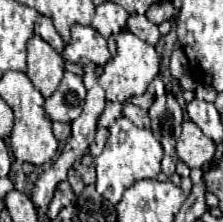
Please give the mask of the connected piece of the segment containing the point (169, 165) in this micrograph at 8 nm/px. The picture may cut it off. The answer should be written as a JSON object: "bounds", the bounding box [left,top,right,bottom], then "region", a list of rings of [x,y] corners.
{"bounds":[149,93,183,175],"region":[[[165,93],[163,97],[157,97],[153,105],[149,107],[149,119],[151,119],[151,131],[161,141],[165,149],[165,157],[161,161],[163,173],[173,175],[175,173],[175,143],[181,135],[181,123],[183,123],[183,111],[177,103],[173,93]]]}

